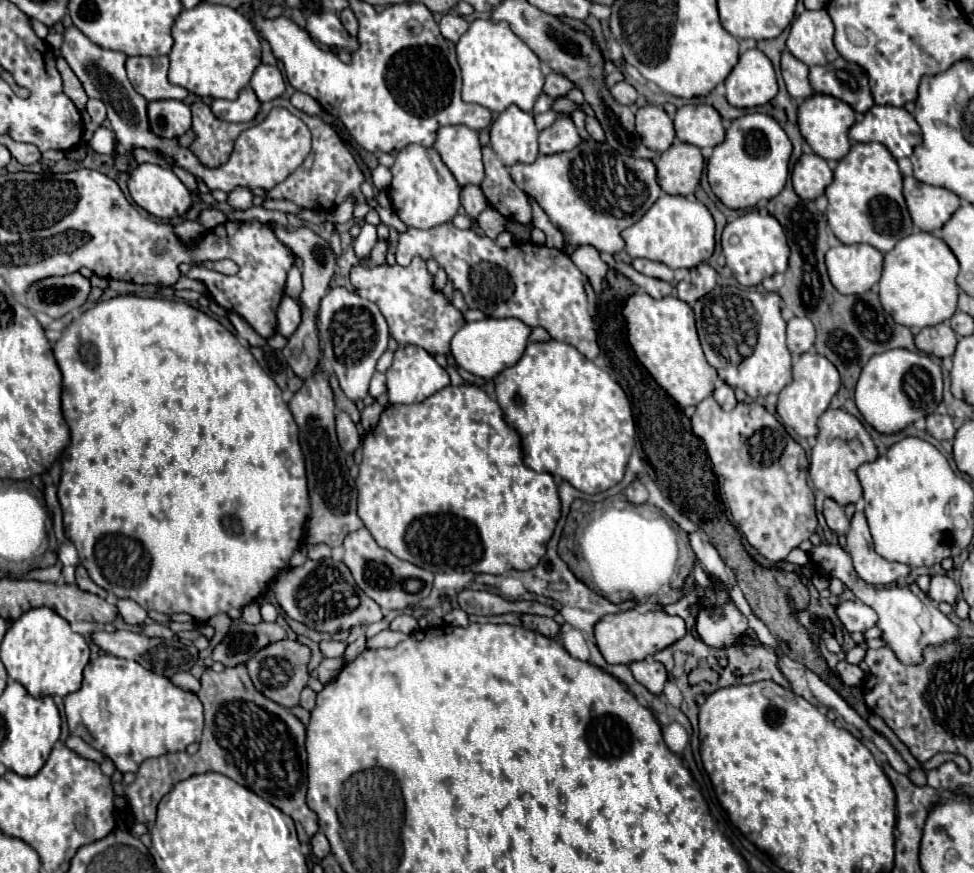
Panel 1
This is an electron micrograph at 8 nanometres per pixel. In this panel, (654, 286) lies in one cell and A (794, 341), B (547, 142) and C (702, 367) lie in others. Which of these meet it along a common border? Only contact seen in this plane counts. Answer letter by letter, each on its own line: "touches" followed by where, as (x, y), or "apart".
A: apart
B: apart
C: touches (655, 297)

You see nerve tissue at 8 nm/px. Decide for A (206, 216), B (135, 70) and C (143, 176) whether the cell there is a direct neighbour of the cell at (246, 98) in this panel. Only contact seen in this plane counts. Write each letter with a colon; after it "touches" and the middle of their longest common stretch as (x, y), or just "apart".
A: apart
B: apart
C: apart

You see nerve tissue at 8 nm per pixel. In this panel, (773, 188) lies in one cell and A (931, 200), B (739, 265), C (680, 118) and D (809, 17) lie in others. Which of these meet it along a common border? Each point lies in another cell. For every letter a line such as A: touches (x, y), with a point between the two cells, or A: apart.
A: apart
B: touches (746, 209)
C: touches (722, 140)
D: apart

